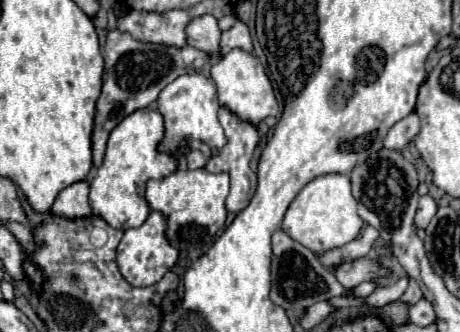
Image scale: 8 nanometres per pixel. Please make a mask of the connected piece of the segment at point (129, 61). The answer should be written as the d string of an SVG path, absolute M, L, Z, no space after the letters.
M118 29L108 31L106 45L104 45L104 61L106 61L104 85L102 85L102 95L96 103L96 123L94 123L94 137L92 137L94 167L102 163L108 135L122 121L122 117L128 117L130 113L154 103L160 91L168 83L172 83L176 77L184 73L192 73L196 61L198 61L198 67L202 67L208 59L210 59L208 55L192 47L176 49L176 47L166 47L166 45L142 43Z

